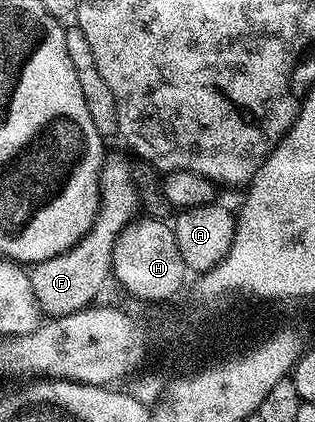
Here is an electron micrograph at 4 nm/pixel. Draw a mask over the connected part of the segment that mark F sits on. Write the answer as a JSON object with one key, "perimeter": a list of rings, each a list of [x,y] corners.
{"perimeter":[[[109,150],[104,156],[104,164],[100,167],[100,208],[91,229],[69,251],[31,268],[32,288],[47,316],[69,315],[93,306],[99,300],[96,298],[100,290],[107,285],[108,279],[110,283],[113,278],[112,258],[124,232],[137,218],[136,210],[140,207],[140,191],[136,188],[136,175],[132,172],[133,160],[125,155]]]}

